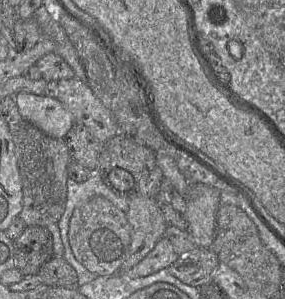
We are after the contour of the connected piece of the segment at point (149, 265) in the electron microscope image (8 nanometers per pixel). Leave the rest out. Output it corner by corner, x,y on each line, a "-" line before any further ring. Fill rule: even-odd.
163,237
141,262
124,273
130,278
146,277
162,269
169,268
178,258
179,256
174,251
170,241

